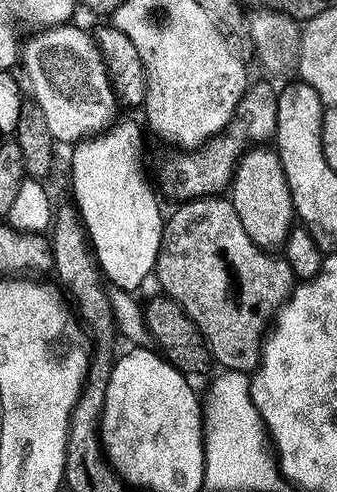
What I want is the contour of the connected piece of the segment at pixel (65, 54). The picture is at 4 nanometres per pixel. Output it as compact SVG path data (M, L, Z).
M50 25L38 29L20 47L20 67L26 70L29 94L47 115L51 137L59 144L68 145L105 130L117 118L116 111L120 109L104 57L93 36L75 25Z

